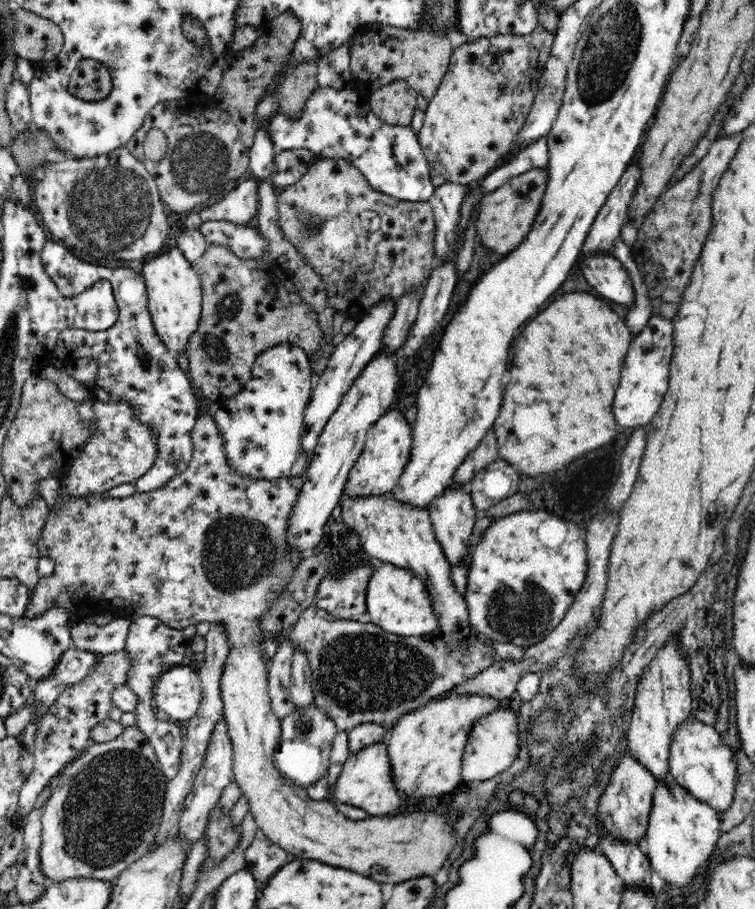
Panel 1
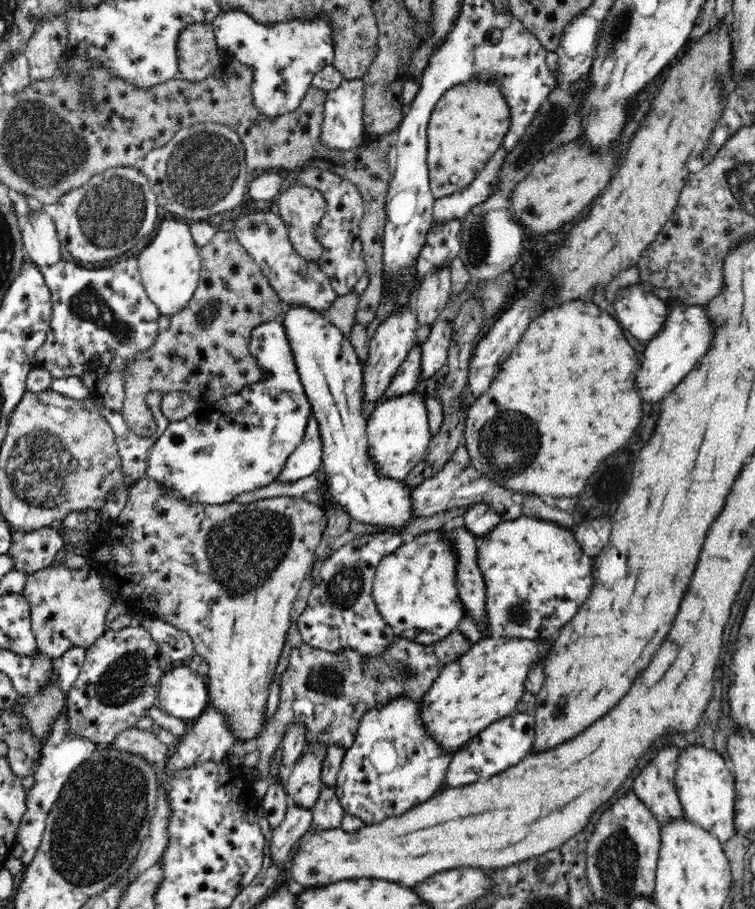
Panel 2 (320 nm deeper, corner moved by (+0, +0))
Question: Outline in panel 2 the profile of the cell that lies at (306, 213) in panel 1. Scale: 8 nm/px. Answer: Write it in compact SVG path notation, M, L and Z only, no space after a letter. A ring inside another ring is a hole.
M302 184L288 188L278 198L274 210L285 222L296 252L306 260L316 261L324 251L315 228L325 216L326 207L318 189Z

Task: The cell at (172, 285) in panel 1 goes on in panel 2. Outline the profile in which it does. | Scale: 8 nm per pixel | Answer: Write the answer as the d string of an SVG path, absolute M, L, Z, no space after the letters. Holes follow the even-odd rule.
M164 215L156 228L156 235L141 248L136 259L145 291L159 312L170 317L182 311L198 286L201 270L199 247L186 221Z

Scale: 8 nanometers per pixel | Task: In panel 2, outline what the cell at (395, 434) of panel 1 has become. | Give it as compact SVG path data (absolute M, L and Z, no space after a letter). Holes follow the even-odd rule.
M403 394L376 403L367 421L368 453L380 474L396 481L403 481L408 473L418 465L427 454L430 444L428 410L422 395Z

